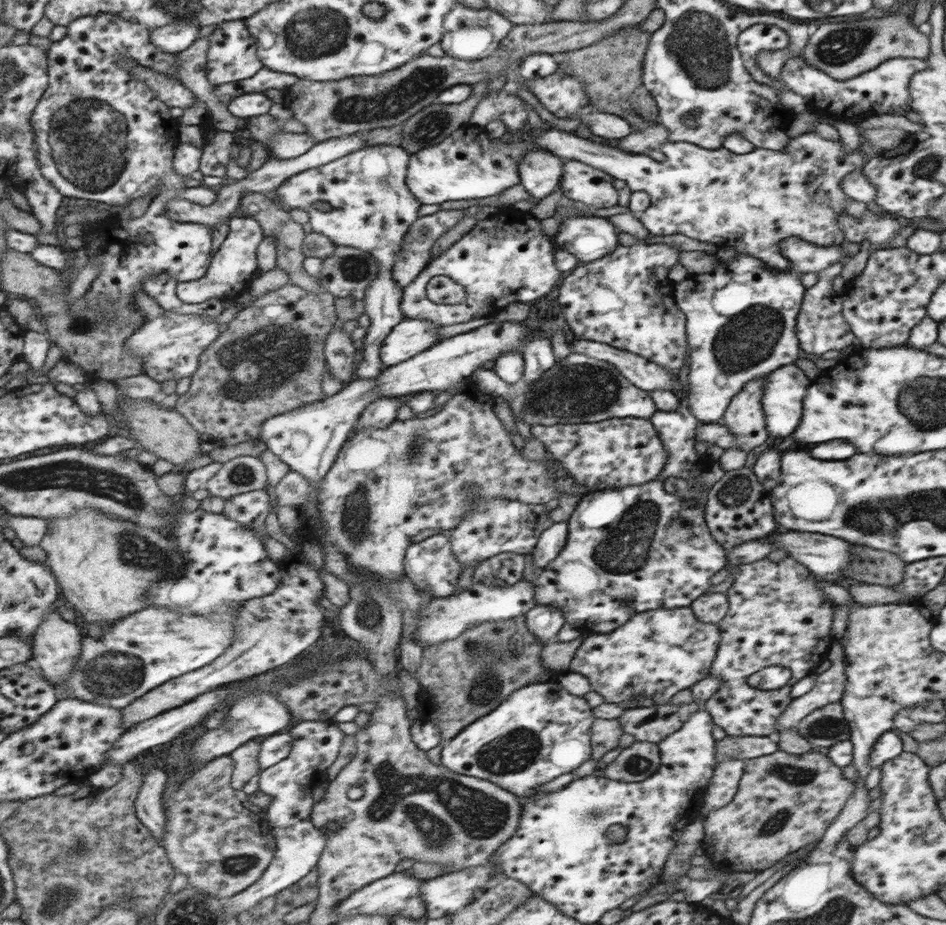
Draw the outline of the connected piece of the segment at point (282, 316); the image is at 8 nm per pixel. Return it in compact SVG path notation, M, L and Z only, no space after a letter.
M289 282L277 291L267 293L265 296L254 301L252 305L242 310L237 318L228 324L225 331L222 332L222 336L216 340L216 343L212 344L212 346L202 354L202 358L200 358L200 368L194 376L191 376L188 391L180 394L181 399L177 404L177 409L183 416L186 416L186 419L194 428L198 429L200 435L206 434L217 444L227 445L230 448L236 444L240 444L240 442L246 442L246 440L260 439L262 436L262 428L264 428L264 424L266 424L266 421L270 420L270 418L286 414L304 405L328 398L328 395L324 392L324 378L326 378L326 374L328 374L329 371L326 348L328 337L336 330L337 324L340 322L336 300L337 296L330 291L314 294Z

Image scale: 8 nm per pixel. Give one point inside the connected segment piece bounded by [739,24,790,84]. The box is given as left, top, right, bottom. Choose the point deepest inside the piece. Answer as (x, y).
(760, 38)

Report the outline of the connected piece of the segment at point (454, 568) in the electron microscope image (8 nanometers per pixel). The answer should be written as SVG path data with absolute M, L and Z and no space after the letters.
M442 534L430 536L418 544L412 544L405 556L405 574L416 589L432 597L447 597L454 595L458 579L465 568L462 563L455 558L453 548L451 548L450 538Z

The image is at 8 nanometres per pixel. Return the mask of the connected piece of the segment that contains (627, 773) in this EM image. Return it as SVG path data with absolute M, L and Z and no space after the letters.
M634 741L621 748L620 754L604 770L610 780L642 782L656 775L661 768L660 744Z

